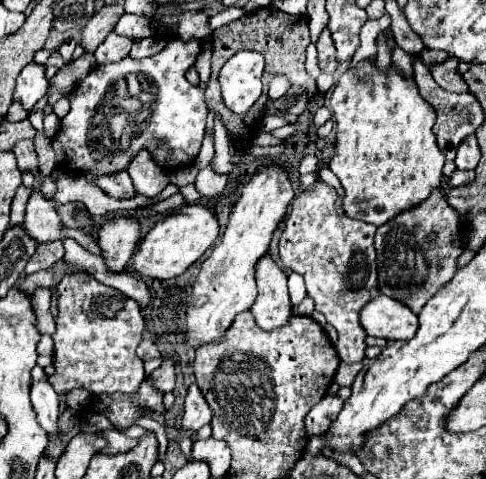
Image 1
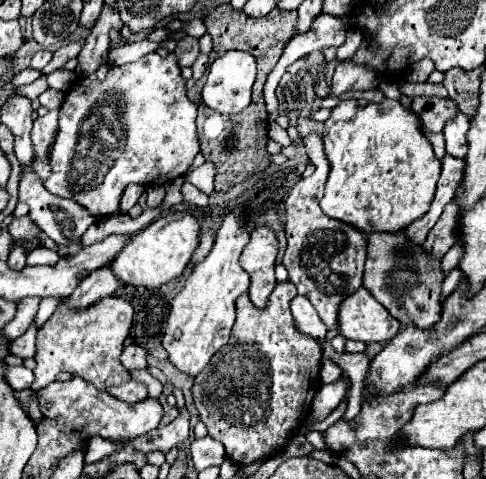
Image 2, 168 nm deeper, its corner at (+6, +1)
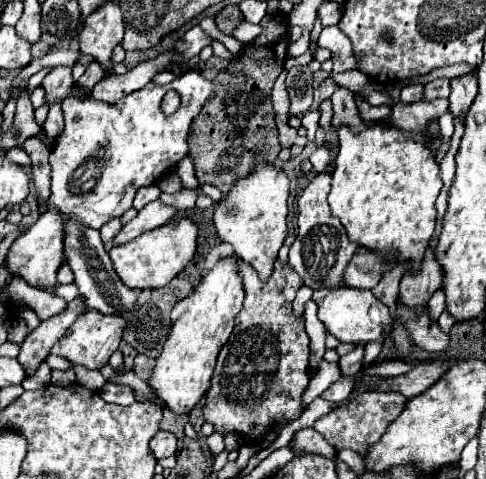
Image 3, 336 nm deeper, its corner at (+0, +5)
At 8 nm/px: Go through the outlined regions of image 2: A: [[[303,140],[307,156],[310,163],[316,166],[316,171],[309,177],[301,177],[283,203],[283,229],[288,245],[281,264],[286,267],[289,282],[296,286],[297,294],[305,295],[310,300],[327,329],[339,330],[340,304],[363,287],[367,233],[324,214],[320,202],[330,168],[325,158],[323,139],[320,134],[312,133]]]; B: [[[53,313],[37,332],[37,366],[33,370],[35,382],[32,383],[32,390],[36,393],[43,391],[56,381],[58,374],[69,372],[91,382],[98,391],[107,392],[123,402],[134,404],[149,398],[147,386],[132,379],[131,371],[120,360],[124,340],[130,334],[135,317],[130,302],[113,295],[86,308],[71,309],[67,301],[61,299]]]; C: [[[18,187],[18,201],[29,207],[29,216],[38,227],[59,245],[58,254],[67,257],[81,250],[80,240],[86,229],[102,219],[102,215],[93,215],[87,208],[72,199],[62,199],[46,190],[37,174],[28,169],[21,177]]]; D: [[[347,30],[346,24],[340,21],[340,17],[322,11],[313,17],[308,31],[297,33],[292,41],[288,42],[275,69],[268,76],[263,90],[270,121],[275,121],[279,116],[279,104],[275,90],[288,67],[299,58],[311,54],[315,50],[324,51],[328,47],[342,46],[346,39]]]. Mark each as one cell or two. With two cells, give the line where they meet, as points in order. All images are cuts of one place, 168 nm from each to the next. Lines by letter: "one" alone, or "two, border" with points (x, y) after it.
A: one
B: two, border (131, 379), (110, 388), (108, 392)
C: one
D: one

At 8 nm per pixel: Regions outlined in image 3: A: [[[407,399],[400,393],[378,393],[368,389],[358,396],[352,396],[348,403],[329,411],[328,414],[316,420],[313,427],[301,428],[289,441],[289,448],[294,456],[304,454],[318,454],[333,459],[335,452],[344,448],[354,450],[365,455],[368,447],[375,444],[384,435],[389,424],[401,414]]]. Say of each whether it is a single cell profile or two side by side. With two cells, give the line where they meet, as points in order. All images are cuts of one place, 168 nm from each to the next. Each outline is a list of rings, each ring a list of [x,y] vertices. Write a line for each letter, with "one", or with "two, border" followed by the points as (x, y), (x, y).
A: two, border (313, 426), (325, 439), (336, 451)

